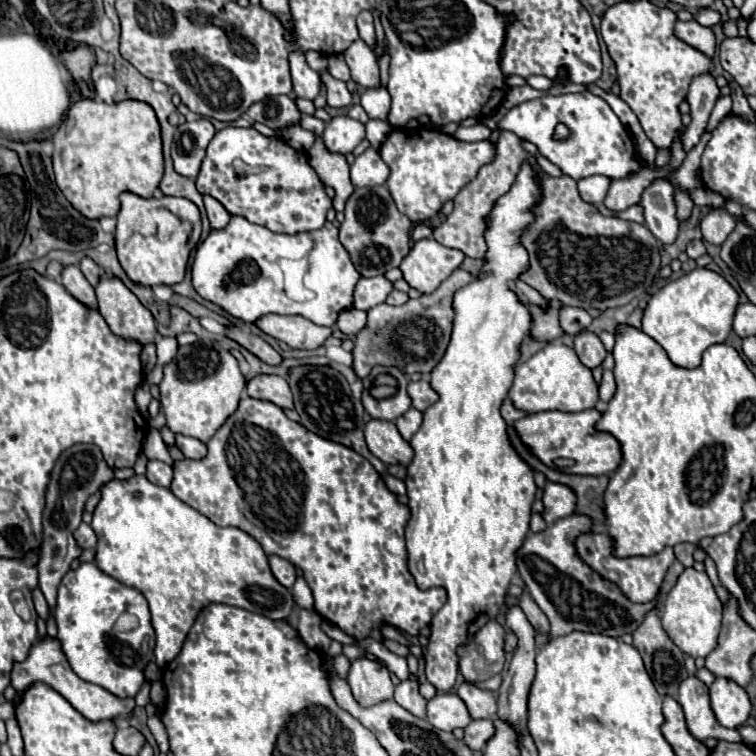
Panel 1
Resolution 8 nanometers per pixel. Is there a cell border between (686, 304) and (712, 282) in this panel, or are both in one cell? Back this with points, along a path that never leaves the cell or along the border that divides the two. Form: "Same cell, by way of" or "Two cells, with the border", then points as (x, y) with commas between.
Same cell, by way of (700, 293)

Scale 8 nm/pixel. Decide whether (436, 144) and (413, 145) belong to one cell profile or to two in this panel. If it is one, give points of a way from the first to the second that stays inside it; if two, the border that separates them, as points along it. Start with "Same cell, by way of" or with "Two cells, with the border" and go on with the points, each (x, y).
Same cell, by way of (425, 153)

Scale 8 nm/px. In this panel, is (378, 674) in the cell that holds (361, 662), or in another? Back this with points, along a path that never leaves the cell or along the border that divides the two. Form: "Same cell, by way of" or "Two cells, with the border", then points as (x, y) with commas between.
Same cell, by way of (365, 666)

